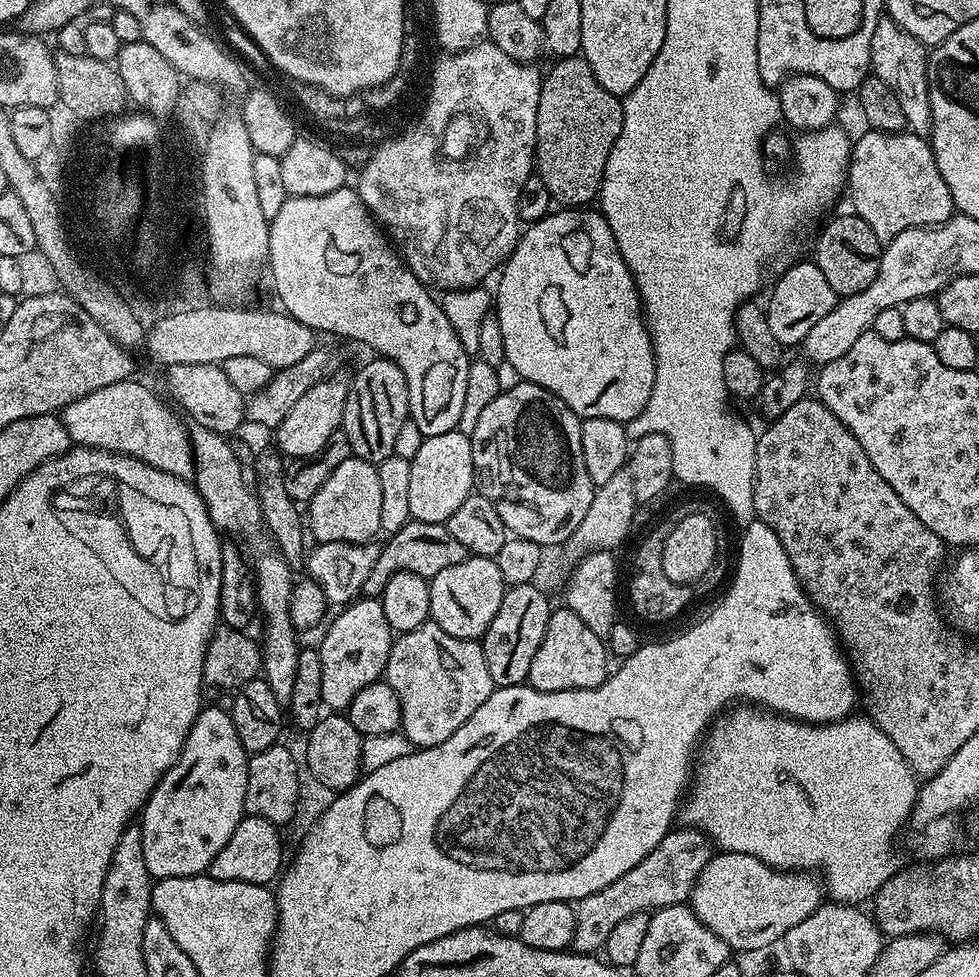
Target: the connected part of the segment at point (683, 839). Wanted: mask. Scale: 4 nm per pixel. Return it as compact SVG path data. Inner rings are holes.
M687 826L673 827L666 838L662 838L662 842L658 842L658 846L654 846L654 850L650 850L650 854L646 854L638 866L634 866L634 870L626 870L622 878L610 882L610 886L602 886L602 890L582 898L575 905L576 929L571 947L585 954L599 953L606 938L610 938L610 933L622 921L630 918L630 914L651 913L657 908L685 903L713 855L714 845L706 833Z

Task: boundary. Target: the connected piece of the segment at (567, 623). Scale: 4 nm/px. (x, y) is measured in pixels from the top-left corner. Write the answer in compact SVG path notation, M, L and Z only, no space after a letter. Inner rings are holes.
M565 606L557 607L548 619L546 634L542 634L542 646L530 662L527 684L534 690L557 692L558 690L586 690L598 686L610 675L610 653L605 641Z

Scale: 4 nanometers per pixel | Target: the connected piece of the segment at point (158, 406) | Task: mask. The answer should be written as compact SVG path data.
M136 378L102 386L102 390L79 396L62 409L62 419L73 445L121 452L146 462L151 468L191 481L196 474L192 441L188 439L185 425L180 425L181 417L177 416Z

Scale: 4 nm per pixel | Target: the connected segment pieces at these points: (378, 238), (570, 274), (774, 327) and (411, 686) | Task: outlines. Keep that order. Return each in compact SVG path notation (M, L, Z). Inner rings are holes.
M345 186L334 190L330 194L318 194L317 196L289 196L286 202L282 202L282 210L274 214L274 218L268 225L268 258L267 263L272 268L272 280L276 283L276 296L280 299L279 307L288 315L293 316L298 322L302 322L313 333L329 332L332 336L345 336L348 340L357 340L368 348L373 348L377 357L392 360L402 370L408 387L408 414L411 420L418 424L423 437L434 434L446 434L459 429L462 418L462 401L466 398L466 374L470 363L470 356L463 349L454 327L441 308L441 301L432 297L429 285L421 282L407 264L404 263L399 251L390 243L389 237L382 231L381 225L375 216L369 212L362 202L359 191L355 187Z
M552 210L540 221L529 224L521 231L512 253L503 261L504 273L500 276L500 285L494 288L494 313L498 325L502 328L503 345L505 346L505 361L507 367L517 372L521 381L542 386L548 392L553 392L574 414L583 419L610 418L627 422L633 420L650 402L650 390L654 390L654 350L652 339L648 333L648 325L640 307L640 295L636 289L634 278L614 242L614 234L599 211L593 210Z
M811 259L804 260L801 264L792 264L776 280L772 288L772 297L766 303L770 331L774 338L778 338L781 346L788 344L803 345L806 334L810 334L811 328L821 318L826 318L830 310L834 310L837 302L837 295L830 290L830 282L822 275L822 270Z
M431 622L393 639L383 679L394 686L402 706L400 731L417 749L446 742L490 698L494 687L483 643L454 638L454 634L446 634L442 626Z

